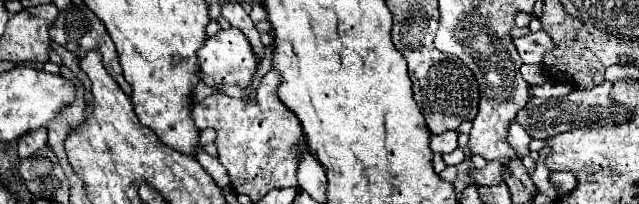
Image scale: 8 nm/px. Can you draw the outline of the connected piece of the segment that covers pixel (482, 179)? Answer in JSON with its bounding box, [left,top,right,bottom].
[469,160,503,186]

